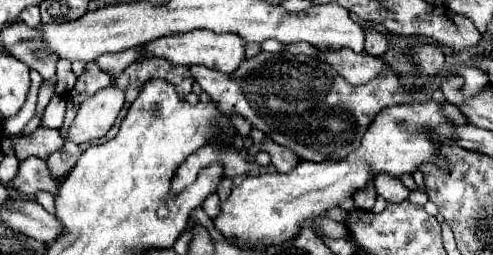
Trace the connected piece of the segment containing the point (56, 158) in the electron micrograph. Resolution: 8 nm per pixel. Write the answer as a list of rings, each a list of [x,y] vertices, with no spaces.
[[[65,142],[63,150],[49,156],[49,166],[57,178],[63,178],[73,168],[73,152],[69,152],[69,142]]]

